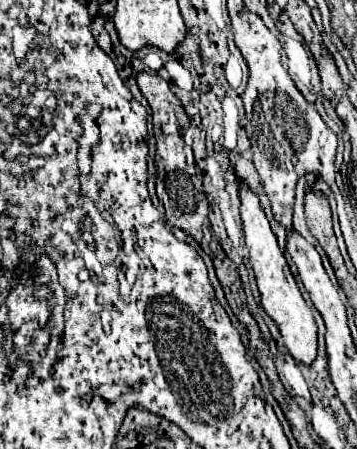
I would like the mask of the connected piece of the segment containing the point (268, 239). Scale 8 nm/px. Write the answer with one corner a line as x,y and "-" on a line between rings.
240,183
238,185
238,195
240,195
240,215
242,215
242,225
244,225
244,235
246,235
246,249
248,249
248,259
252,265
252,271
256,275
256,283
260,289
260,301
264,311
274,319
274,323
278,325
284,345
288,349
288,353
302,363
312,363
316,357
316,321
312,317
310,307
306,305
306,301
300,295
300,289
290,273
290,267
284,259
282,249
278,247
276,235
270,229
270,223
264,215
264,209
260,207
258,195
246,185

